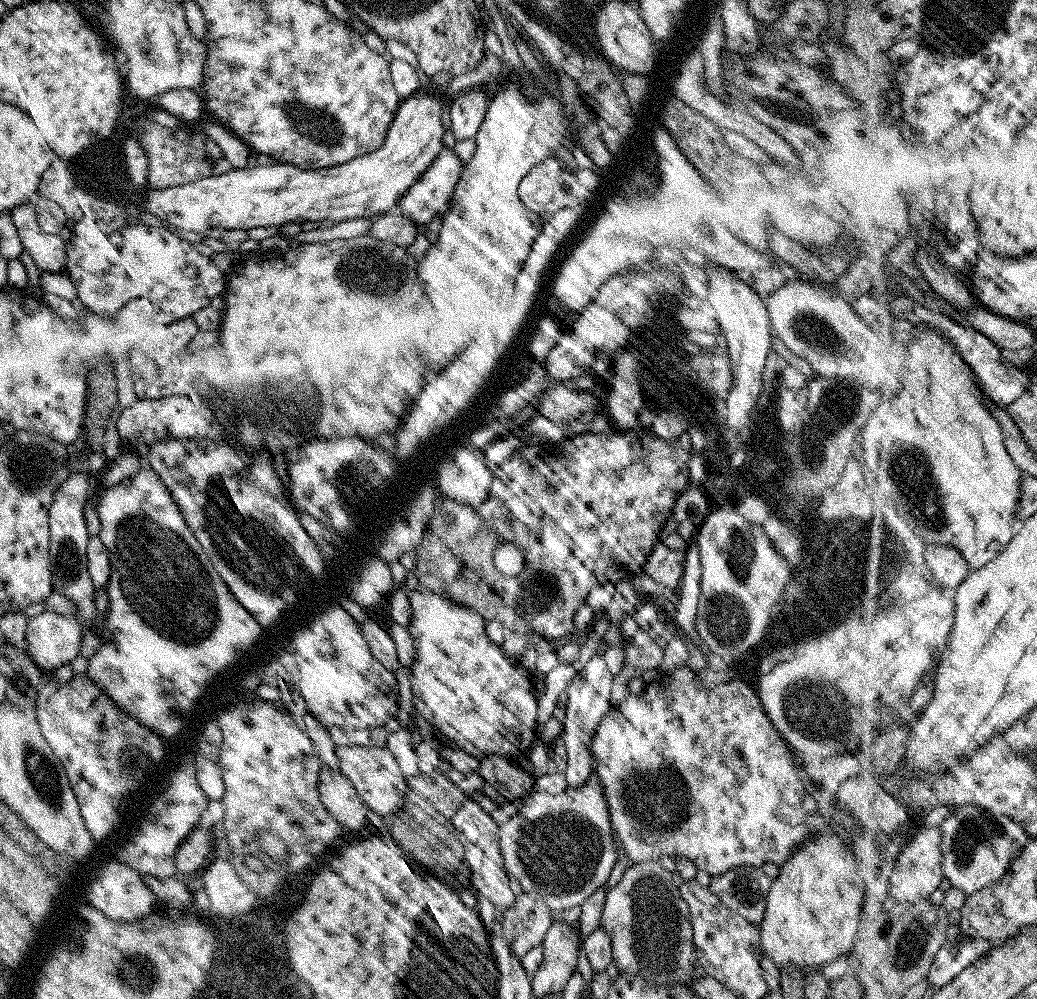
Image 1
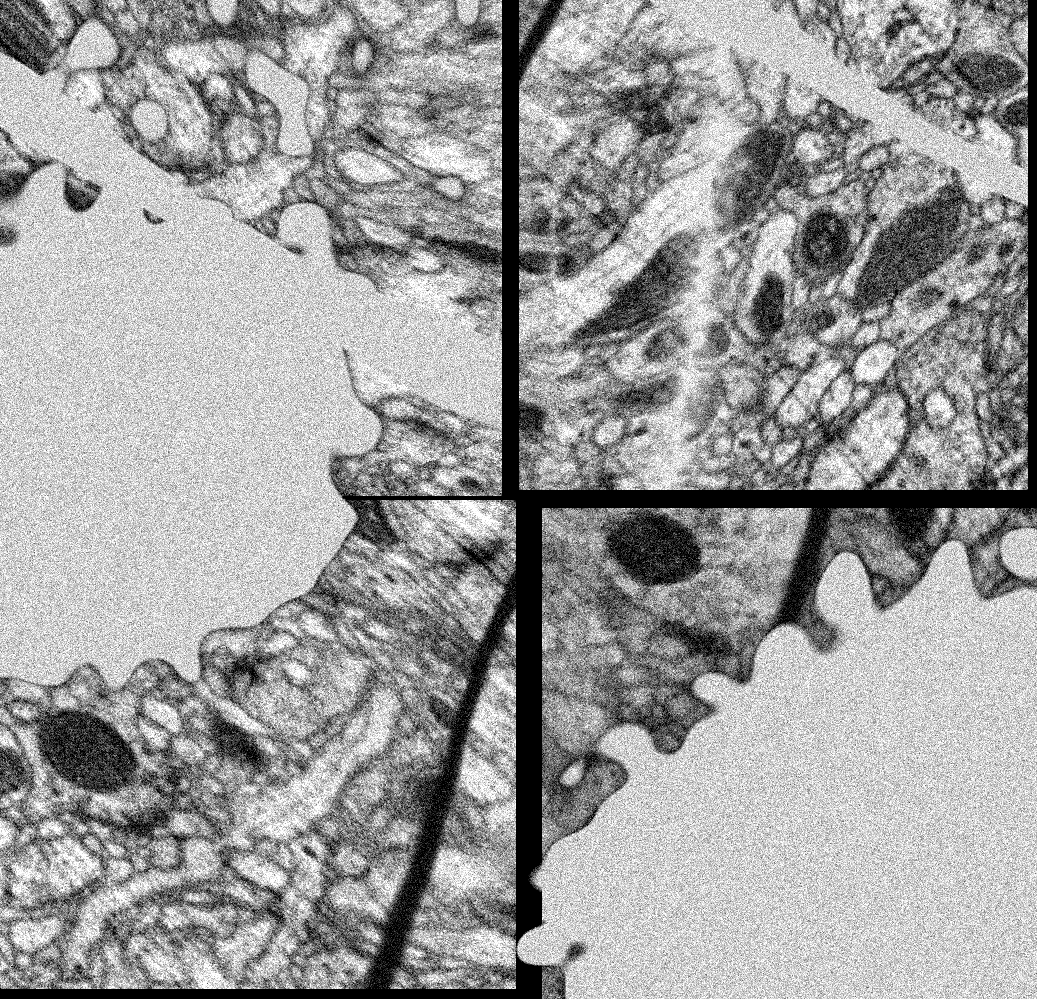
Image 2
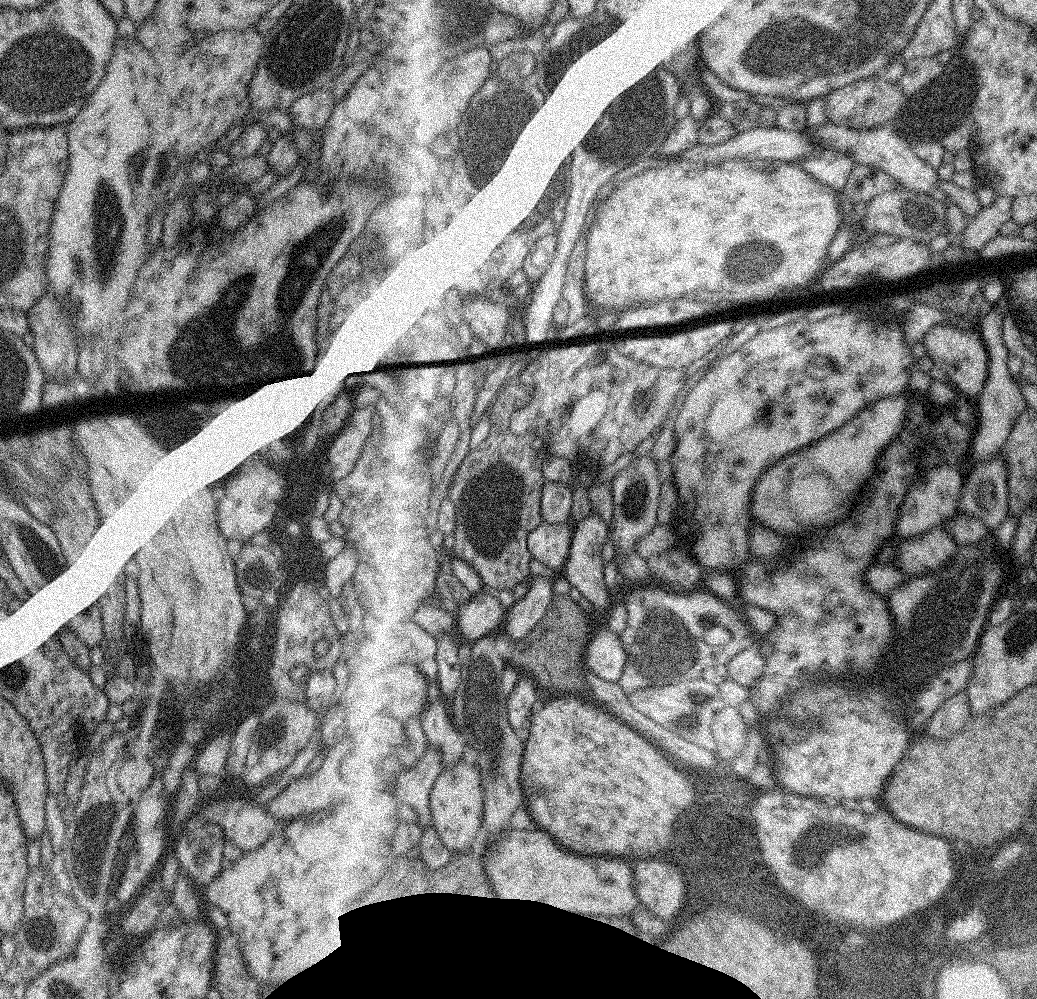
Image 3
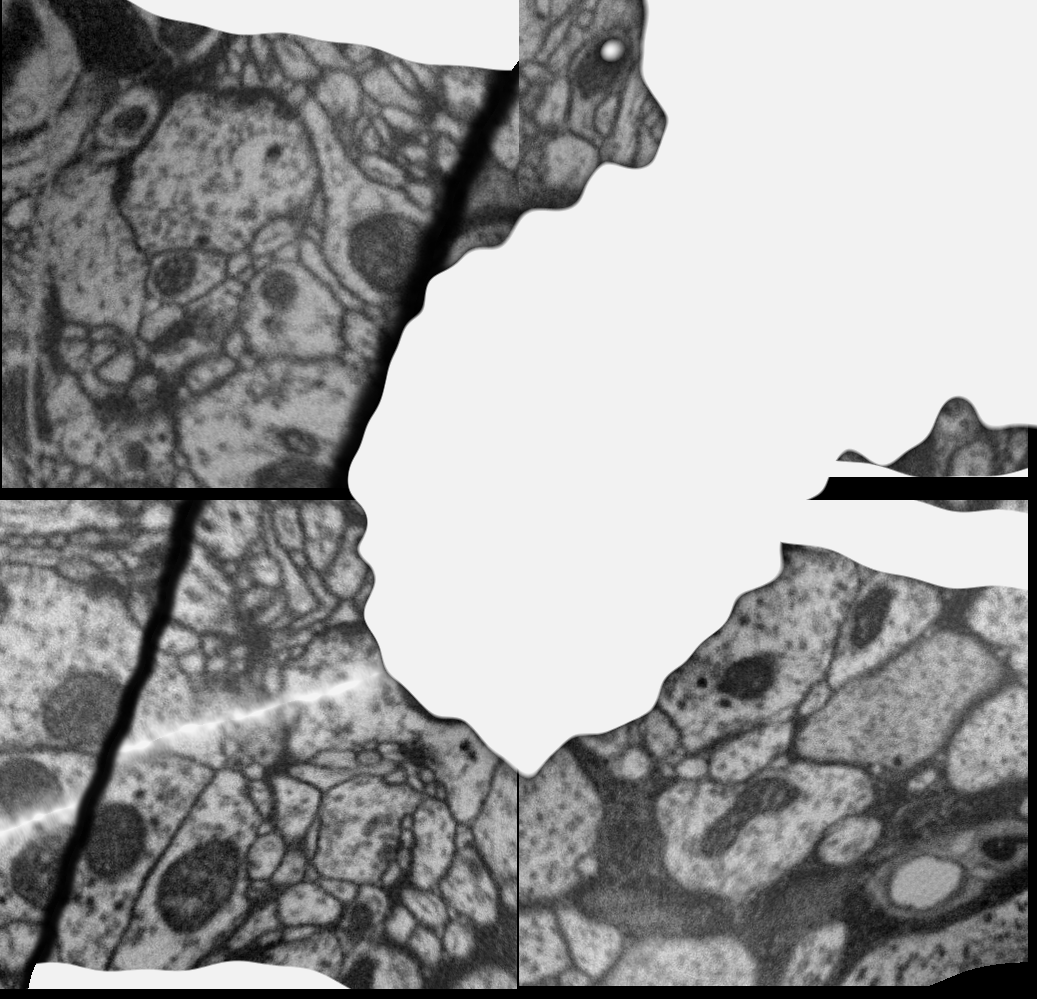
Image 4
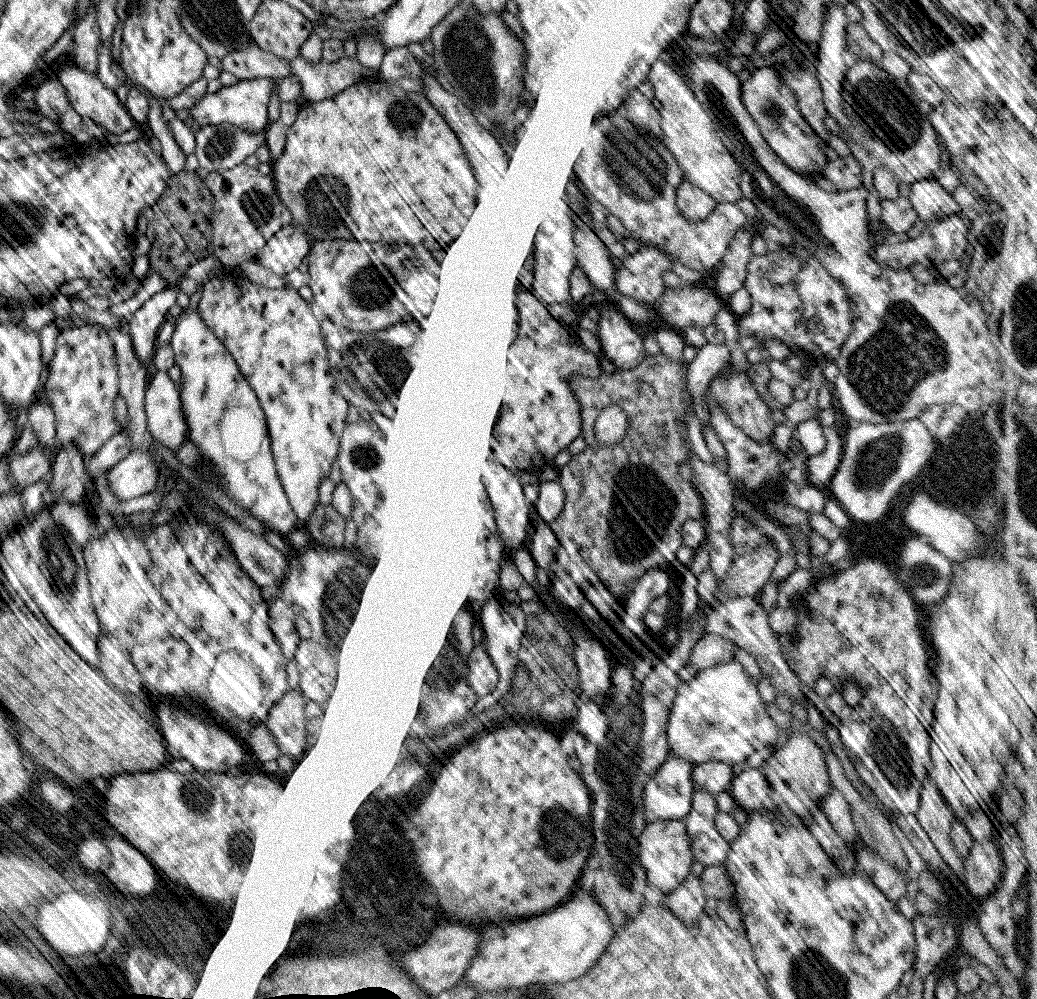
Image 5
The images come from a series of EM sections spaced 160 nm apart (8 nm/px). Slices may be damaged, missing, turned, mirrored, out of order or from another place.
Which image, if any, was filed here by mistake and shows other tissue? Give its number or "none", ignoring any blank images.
2

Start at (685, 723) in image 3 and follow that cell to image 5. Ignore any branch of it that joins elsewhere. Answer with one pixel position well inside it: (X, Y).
(319, 677)

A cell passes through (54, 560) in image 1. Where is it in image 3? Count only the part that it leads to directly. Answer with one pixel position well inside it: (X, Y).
(962, 354)

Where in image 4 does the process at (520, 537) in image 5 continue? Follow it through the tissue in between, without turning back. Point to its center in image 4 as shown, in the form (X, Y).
(17, 945)

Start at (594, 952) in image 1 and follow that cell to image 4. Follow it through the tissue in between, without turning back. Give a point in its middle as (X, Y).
(366, 337)

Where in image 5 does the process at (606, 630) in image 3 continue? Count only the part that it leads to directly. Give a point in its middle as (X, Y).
(481, 673)

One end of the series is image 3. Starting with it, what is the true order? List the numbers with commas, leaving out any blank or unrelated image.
3, 5, 4, 1

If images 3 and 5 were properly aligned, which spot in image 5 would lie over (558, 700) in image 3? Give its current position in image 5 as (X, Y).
(537, 718)

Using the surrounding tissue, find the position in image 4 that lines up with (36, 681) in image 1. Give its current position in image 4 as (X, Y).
(337, 944)

